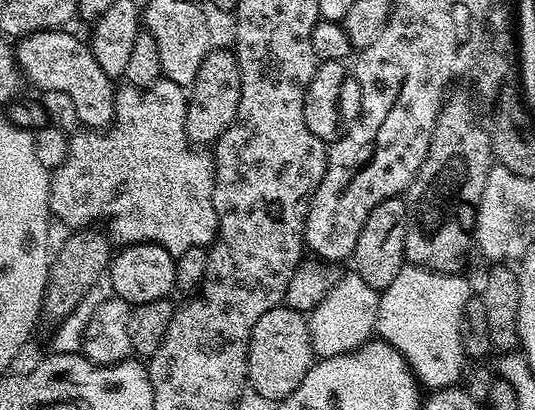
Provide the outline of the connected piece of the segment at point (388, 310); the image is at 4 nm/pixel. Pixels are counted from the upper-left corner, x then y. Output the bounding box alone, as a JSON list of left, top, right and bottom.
[375,263,471,391]

